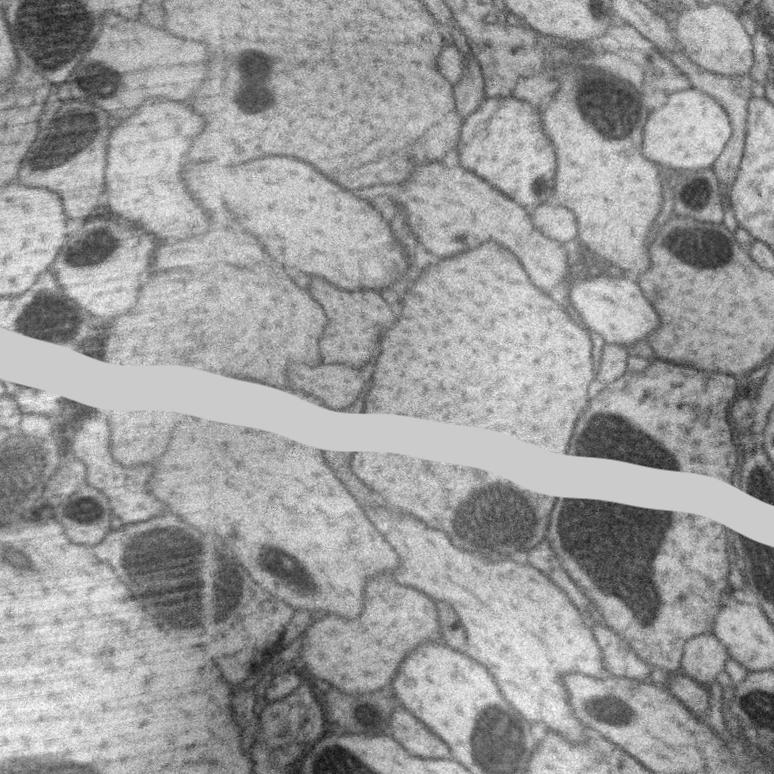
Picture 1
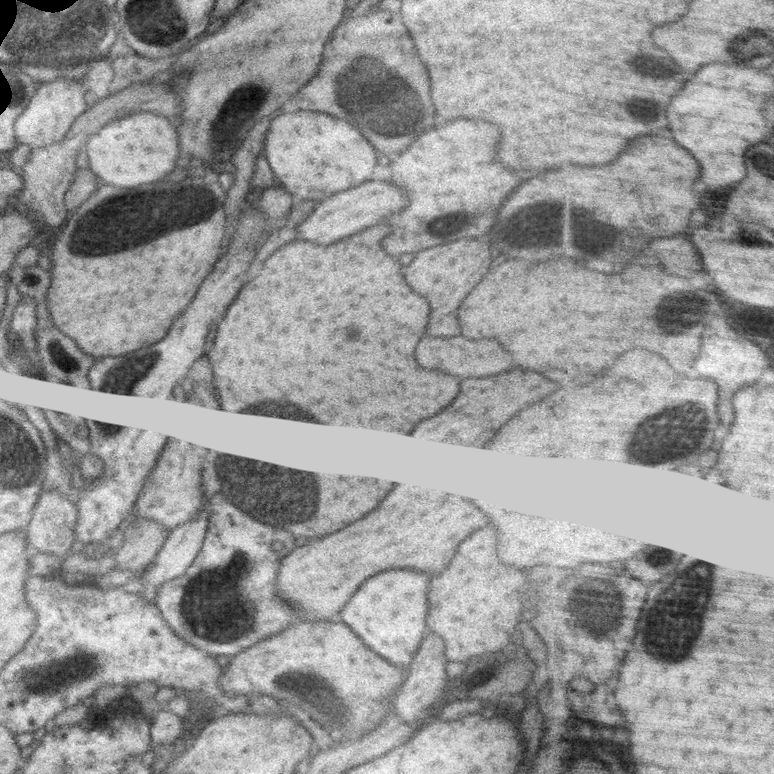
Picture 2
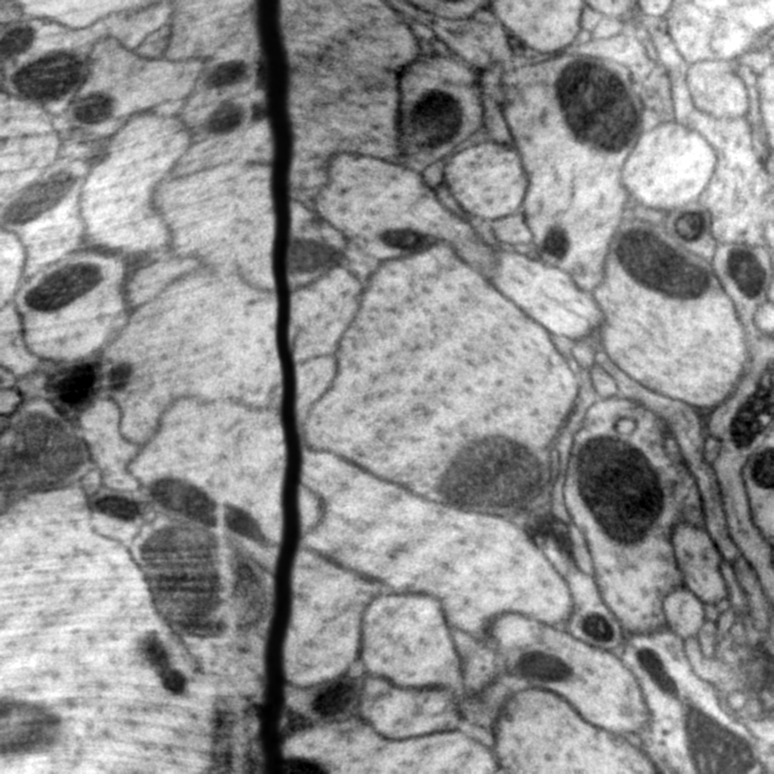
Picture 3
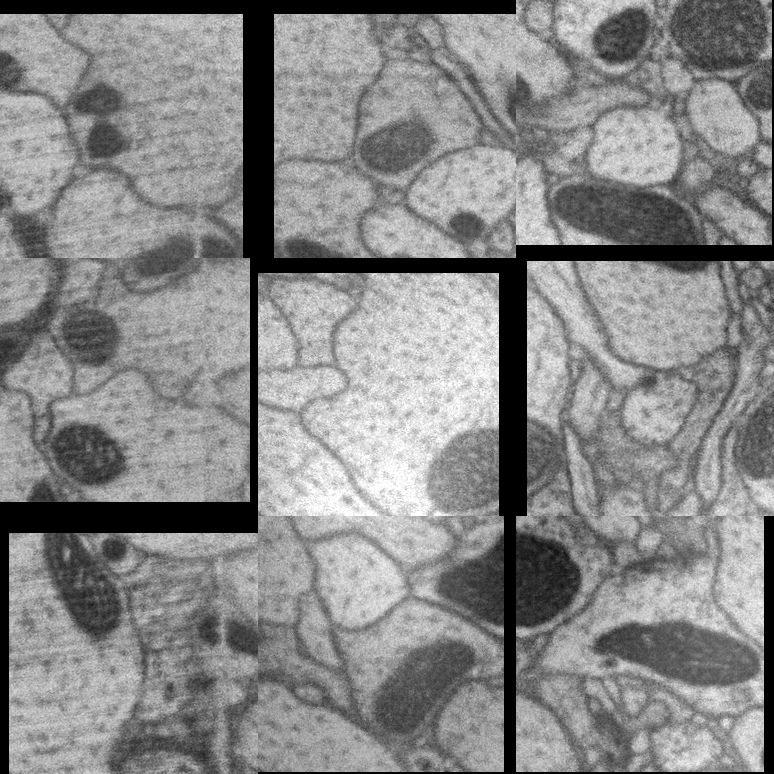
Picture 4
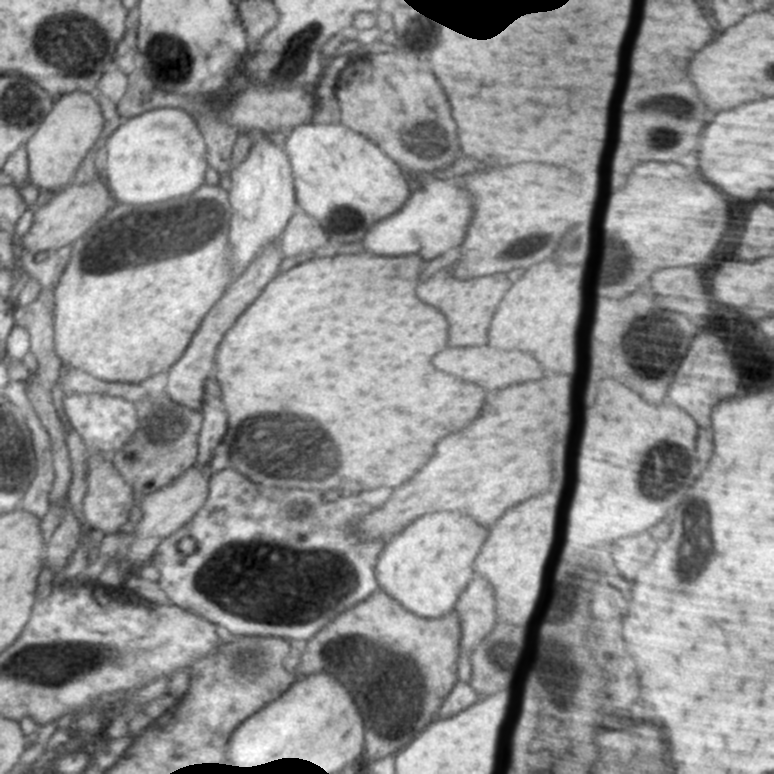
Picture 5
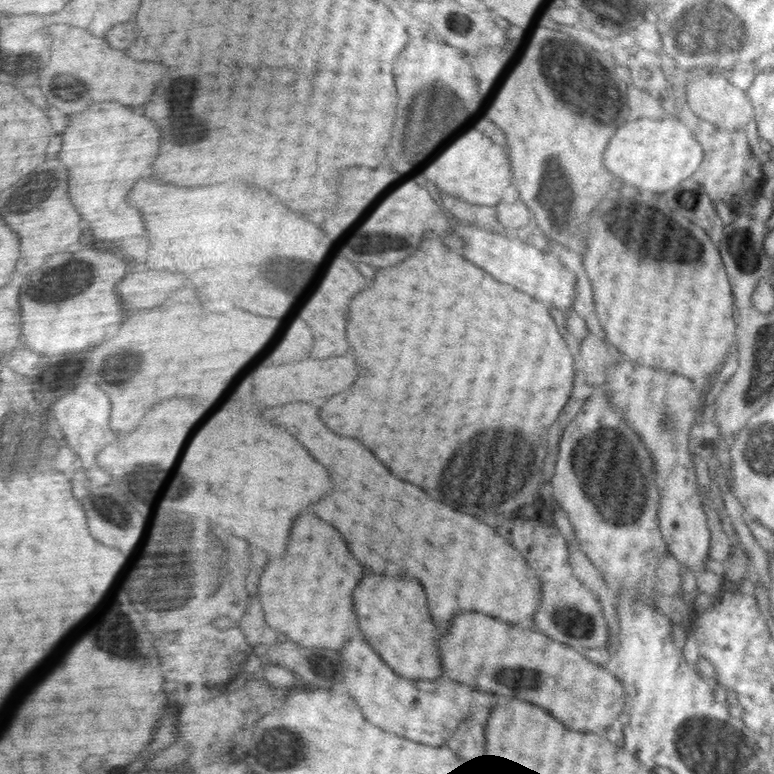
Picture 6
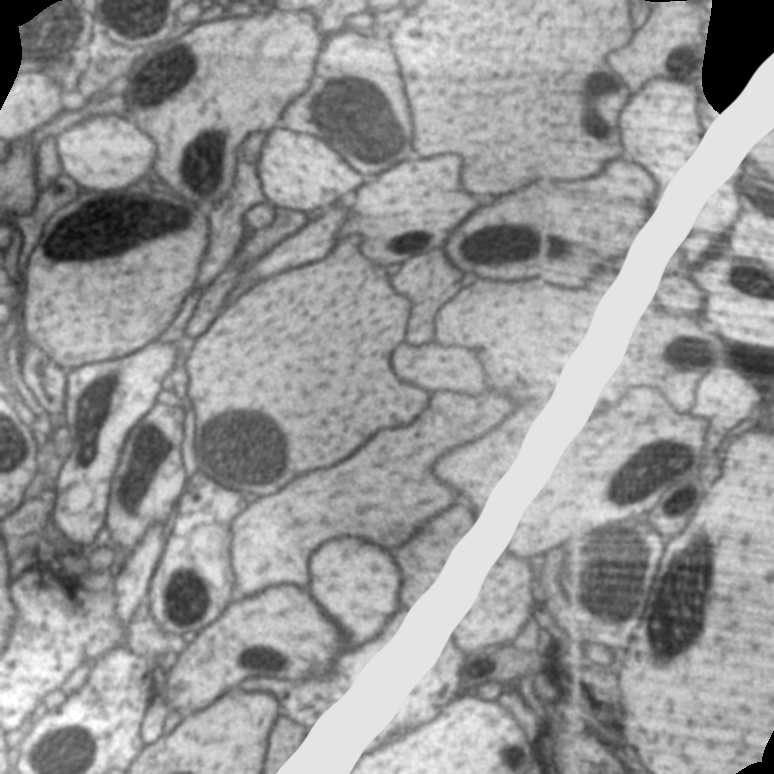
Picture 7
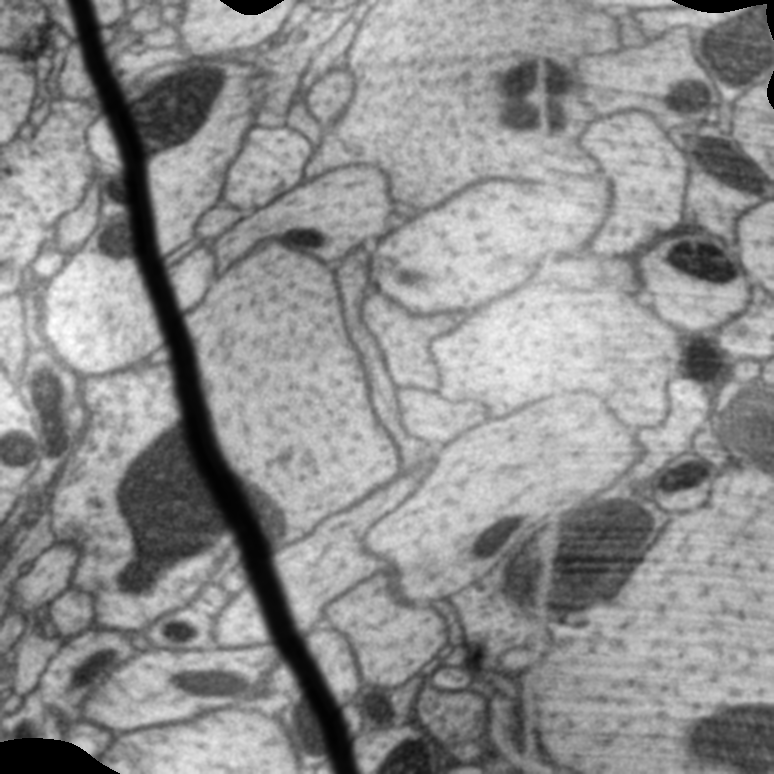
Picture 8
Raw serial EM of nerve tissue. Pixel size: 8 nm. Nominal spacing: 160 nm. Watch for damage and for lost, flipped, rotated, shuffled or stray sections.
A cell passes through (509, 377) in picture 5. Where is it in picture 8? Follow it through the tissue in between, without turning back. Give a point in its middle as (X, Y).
(427, 415)

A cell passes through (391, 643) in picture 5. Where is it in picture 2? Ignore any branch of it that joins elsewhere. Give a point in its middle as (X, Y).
(324, 667)

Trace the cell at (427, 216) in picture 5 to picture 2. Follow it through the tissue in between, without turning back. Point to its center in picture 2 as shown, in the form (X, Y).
(350, 211)

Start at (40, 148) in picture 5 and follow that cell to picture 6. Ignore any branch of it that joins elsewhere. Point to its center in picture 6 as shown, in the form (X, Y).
(712, 98)

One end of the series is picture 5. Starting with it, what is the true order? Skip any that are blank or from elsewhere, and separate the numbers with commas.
5, 4, 2, 7, 6, 3, 8, 1

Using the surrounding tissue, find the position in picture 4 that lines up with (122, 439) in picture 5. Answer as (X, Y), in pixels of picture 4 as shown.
(651, 427)

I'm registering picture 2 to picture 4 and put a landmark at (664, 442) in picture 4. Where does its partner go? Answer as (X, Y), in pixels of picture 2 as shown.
(116, 453)

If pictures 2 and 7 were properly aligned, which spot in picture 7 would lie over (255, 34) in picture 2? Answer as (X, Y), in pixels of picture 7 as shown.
(234, 45)

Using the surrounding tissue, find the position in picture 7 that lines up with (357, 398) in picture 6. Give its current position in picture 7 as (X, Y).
(385, 391)

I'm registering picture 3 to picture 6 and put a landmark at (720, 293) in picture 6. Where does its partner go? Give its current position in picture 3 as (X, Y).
(721, 323)

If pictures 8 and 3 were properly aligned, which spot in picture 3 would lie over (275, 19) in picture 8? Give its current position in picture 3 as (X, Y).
(520, 31)

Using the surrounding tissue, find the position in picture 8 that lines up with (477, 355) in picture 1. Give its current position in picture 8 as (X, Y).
(261, 370)

